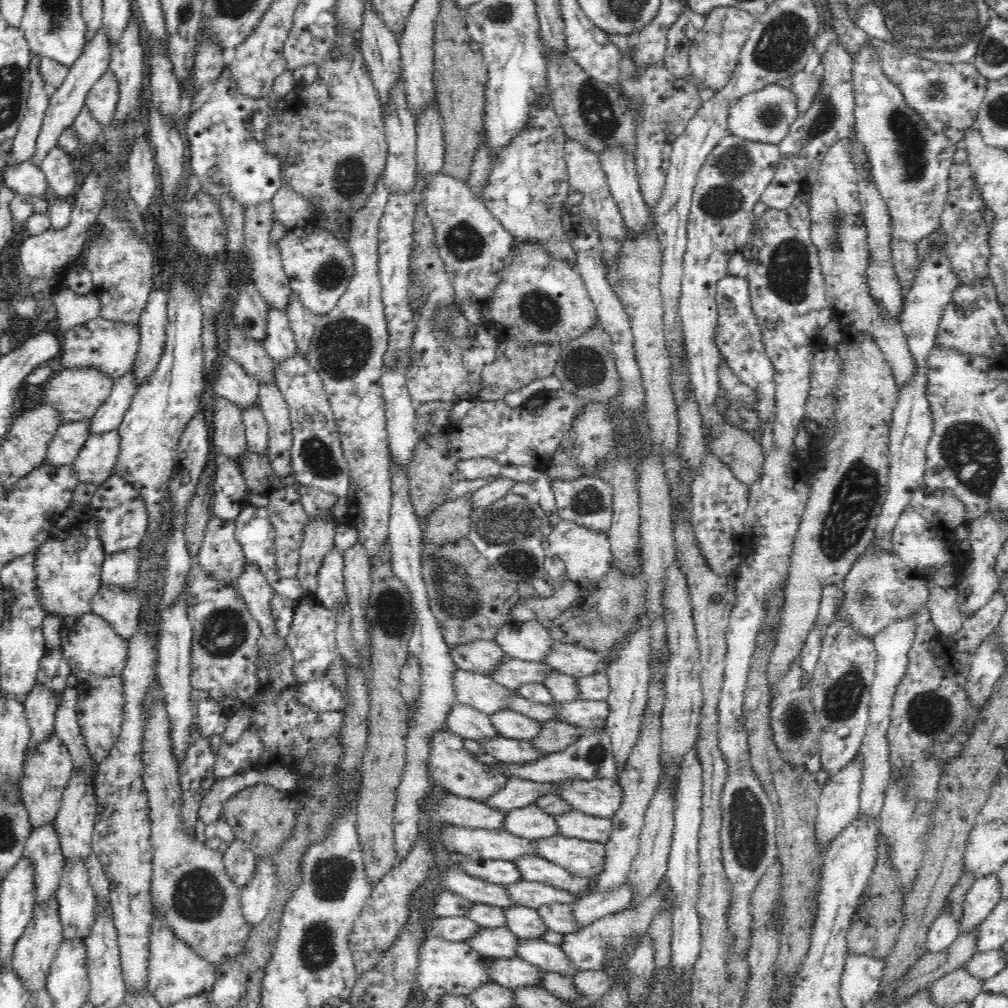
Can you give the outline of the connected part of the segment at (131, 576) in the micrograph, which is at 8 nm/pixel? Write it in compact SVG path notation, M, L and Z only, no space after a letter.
M128 548L105 556L101 570L101 586L117 586L128 592L138 584L140 556L137 548Z

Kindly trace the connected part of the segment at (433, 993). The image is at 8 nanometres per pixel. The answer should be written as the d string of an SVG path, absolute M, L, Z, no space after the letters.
M426 937L418 951L417 985L431 1004L438 1002L441 996L448 993L468 996L484 983L491 982L487 975L489 962L486 962L486 959L489 957L476 952L464 941Z

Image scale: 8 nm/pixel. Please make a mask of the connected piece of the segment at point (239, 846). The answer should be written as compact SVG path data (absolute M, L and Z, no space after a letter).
M238 838L224 846L222 853L226 873L238 887L244 888L253 875L258 856L250 850L247 842Z

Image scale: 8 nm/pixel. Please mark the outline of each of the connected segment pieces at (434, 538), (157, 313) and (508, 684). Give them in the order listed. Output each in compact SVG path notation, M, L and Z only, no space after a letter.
M472 493L448 500L427 514L426 526L421 529L423 546L426 543L444 546L448 542L466 538L470 530L471 512L474 510L471 505Z
M152 290L139 320L139 349L134 359L133 375L142 384L158 366L165 348L168 324L168 300L162 290Z
M508 657L498 664L498 668L492 672L491 679L494 682L516 692L518 688L526 684L544 684L544 679L552 667L544 665L544 662L529 662Z

